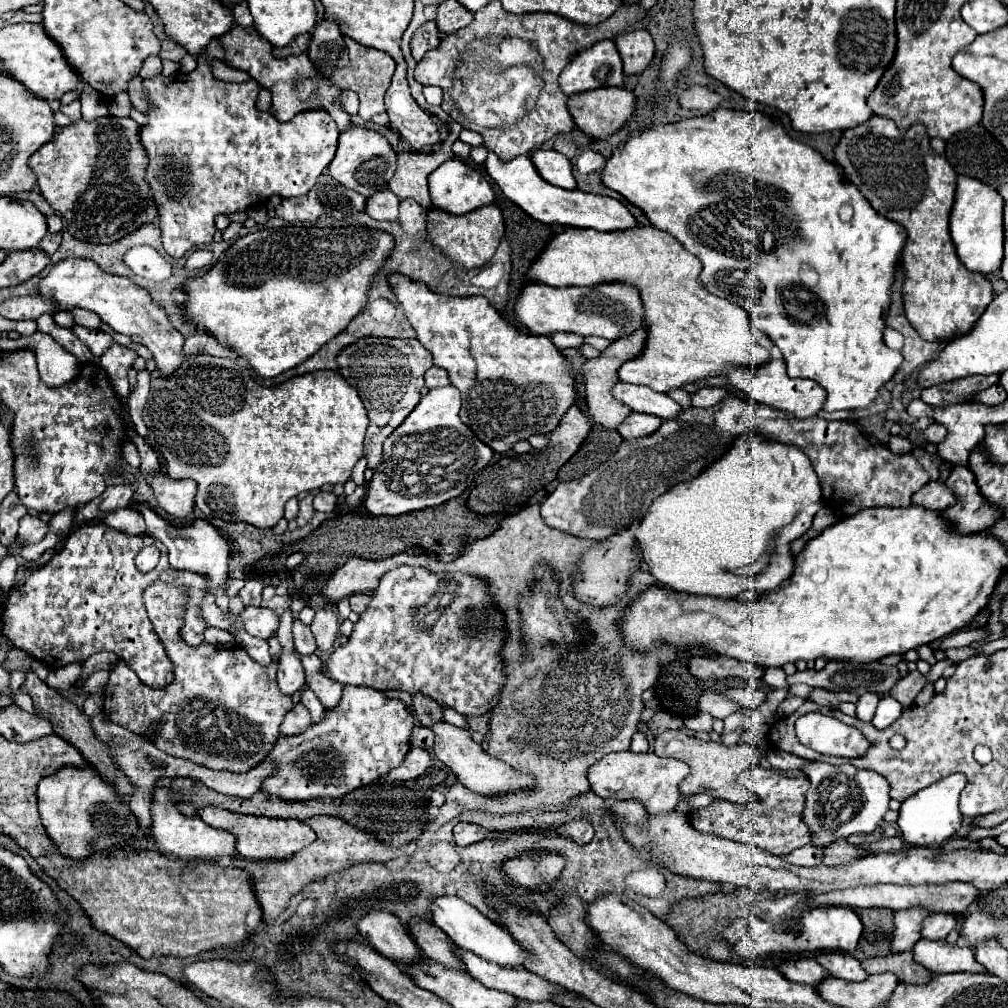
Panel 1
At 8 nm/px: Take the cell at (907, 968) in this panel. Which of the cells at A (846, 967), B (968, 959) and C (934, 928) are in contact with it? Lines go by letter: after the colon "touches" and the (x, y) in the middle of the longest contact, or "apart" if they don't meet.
A: touches (864, 969)
B: touches (920, 964)
C: apart

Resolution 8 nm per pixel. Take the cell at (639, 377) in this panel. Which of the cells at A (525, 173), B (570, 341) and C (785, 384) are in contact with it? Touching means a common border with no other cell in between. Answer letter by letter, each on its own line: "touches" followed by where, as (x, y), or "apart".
A: touches (597, 229)
B: apart
C: touches (747, 368)

